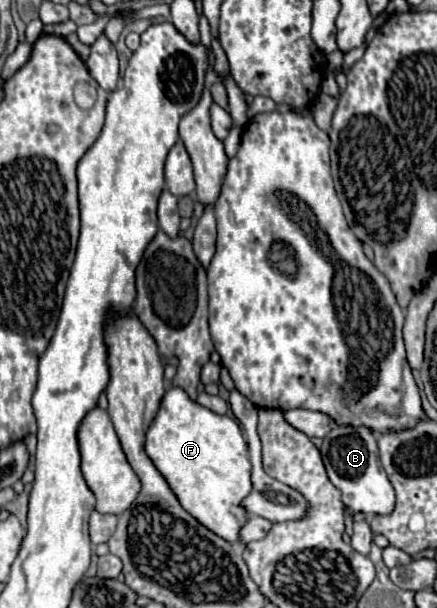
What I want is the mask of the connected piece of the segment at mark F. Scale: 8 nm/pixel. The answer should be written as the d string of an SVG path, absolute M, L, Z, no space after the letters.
M170 385L146 431L144 449L188 513L222 539L238 543L238 529L246 521L240 501L250 493L248 445L240 425L228 415L212 413L192 401L184 389Z

